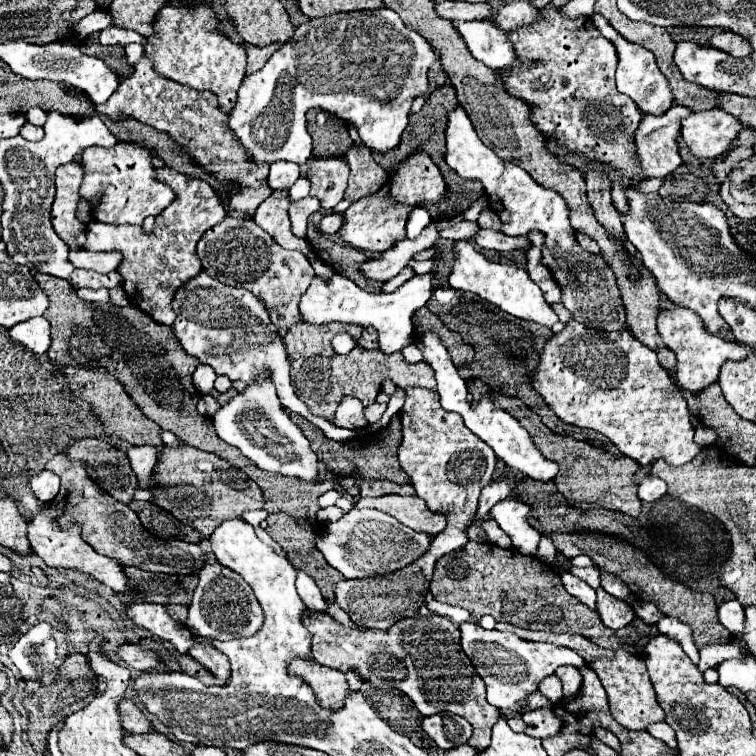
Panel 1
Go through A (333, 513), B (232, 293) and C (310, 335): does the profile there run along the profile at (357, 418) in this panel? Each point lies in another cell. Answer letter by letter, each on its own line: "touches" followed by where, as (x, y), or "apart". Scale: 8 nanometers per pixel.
A: apart
B: touches (346, 427)
C: touches (343, 397)

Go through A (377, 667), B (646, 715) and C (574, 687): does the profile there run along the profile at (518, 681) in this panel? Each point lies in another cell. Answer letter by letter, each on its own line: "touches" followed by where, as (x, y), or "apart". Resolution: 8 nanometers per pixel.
A: touches (469, 659)
B: touches (544, 641)
C: touches (565, 666)

